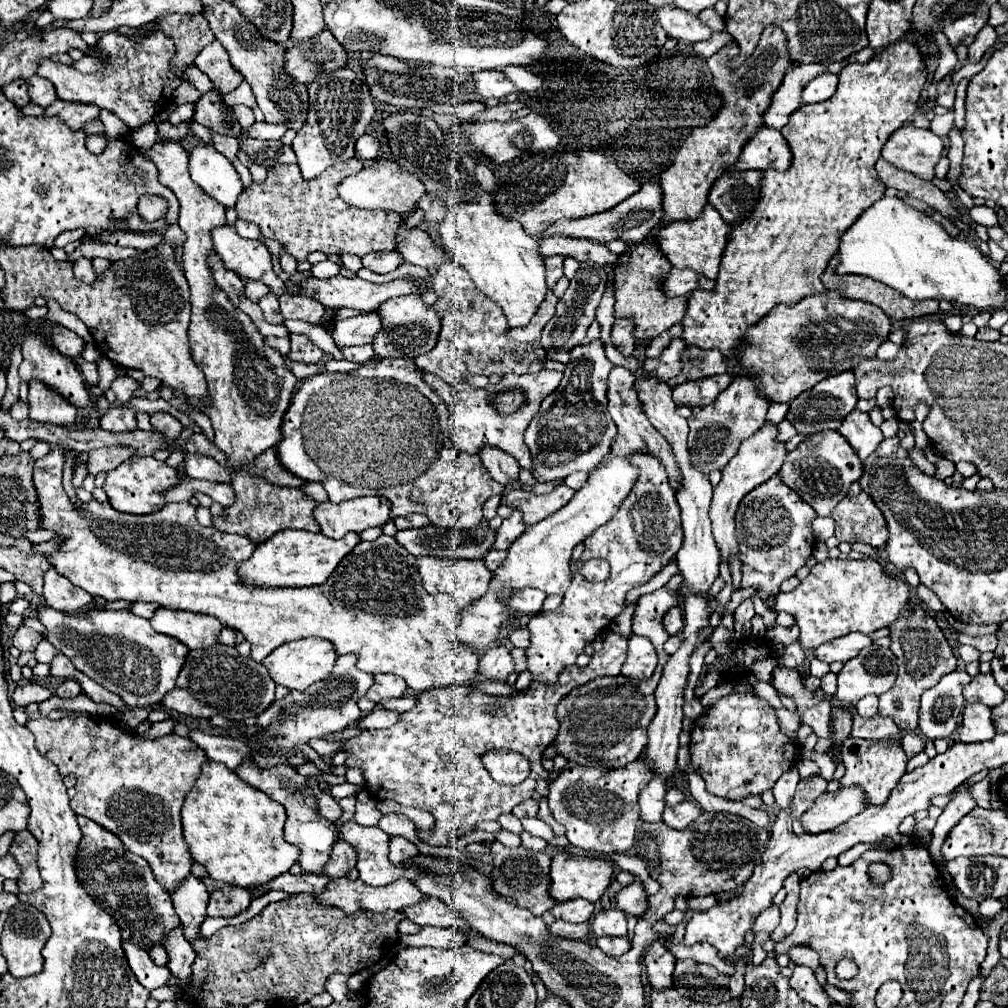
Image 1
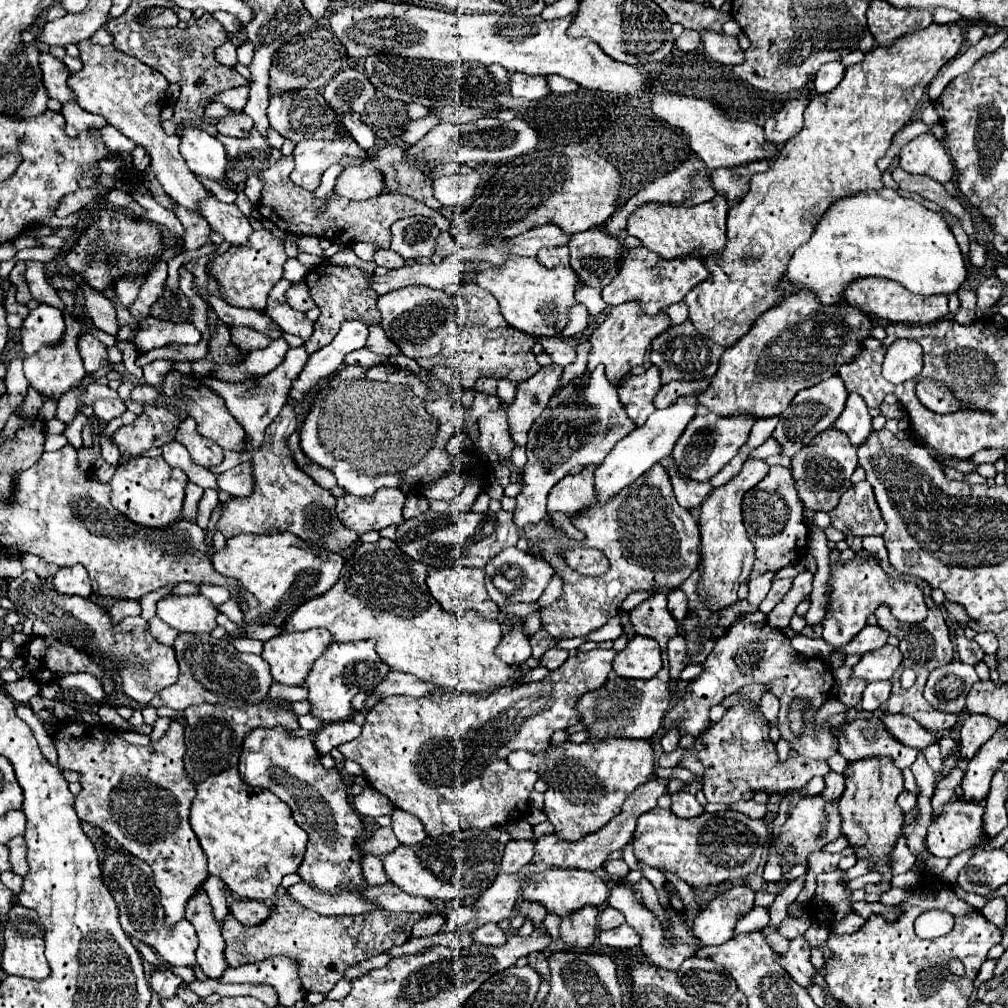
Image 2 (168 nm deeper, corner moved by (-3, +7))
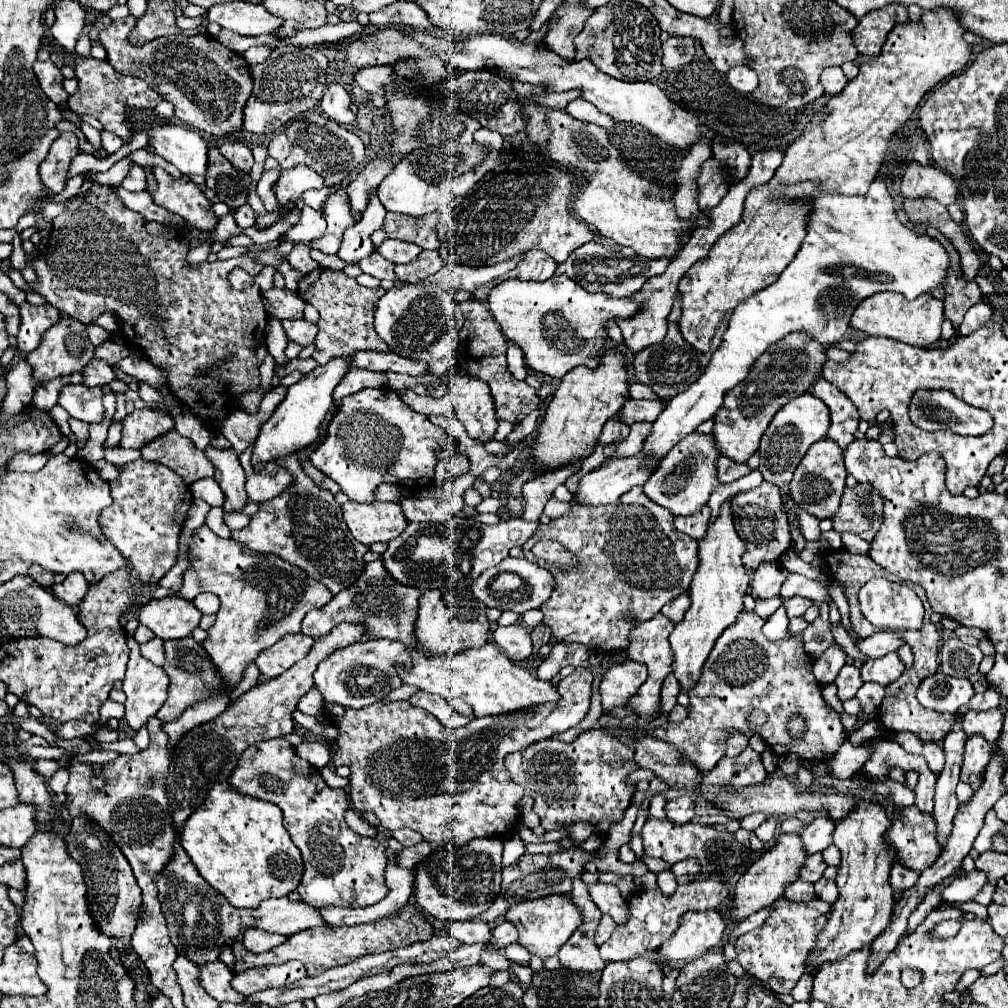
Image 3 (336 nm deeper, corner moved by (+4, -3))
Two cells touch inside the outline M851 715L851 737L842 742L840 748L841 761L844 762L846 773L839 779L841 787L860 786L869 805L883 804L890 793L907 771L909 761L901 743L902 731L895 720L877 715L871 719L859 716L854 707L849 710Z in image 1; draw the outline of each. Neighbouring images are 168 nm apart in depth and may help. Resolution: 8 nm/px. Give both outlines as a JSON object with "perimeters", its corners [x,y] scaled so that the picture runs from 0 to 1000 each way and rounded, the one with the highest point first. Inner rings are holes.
{"perimeters":[[[[847,701],[842,704],[844,709],[844,731],[856,732],[859,734],[882,734],[889,733],[891,735],[895,732],[895,725],[891,723],[888,714],[883,711],[870,709],[865,710],[864,713],[852,710]]],[[[842,731],[835,736],[833,751],[839,762],[839,767],[832,773],[834,781],[853,780],[862,799],[876,798],[883,791],[883,787],[900,765],[902,755],[894,737],[889,733],[868,735]]]]}

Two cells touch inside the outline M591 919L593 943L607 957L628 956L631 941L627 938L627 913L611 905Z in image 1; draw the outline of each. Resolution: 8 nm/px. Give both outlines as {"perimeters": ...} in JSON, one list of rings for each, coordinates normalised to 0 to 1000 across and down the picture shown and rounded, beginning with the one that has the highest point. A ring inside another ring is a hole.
{"perimeters":[[[[606,898],[600,900],[595,907],[588,908],[586,912],[587,931],[590,930],[617,930],[622,929],[622,906]]],[[[622,929],[617,930],[590,930],[588,936],[594,940],[595,946],[602,949],[623,948],[626,934]]]]}

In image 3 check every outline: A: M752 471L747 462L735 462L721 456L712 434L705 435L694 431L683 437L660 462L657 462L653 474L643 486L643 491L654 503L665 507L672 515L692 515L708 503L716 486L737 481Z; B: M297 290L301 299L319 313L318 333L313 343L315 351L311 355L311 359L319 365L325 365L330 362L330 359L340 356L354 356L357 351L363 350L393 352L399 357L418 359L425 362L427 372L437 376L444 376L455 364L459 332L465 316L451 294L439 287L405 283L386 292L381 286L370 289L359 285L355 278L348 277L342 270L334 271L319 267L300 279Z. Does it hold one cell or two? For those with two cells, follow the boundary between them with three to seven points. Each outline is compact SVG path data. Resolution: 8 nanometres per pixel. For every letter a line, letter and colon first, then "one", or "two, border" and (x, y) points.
A: two, border (720, 455), (714, 462), (714, 467), (717, 478), (721, 483)
B: two, border (386, 293), (374, 304), (372, 322), (375, 332), (391, 351)

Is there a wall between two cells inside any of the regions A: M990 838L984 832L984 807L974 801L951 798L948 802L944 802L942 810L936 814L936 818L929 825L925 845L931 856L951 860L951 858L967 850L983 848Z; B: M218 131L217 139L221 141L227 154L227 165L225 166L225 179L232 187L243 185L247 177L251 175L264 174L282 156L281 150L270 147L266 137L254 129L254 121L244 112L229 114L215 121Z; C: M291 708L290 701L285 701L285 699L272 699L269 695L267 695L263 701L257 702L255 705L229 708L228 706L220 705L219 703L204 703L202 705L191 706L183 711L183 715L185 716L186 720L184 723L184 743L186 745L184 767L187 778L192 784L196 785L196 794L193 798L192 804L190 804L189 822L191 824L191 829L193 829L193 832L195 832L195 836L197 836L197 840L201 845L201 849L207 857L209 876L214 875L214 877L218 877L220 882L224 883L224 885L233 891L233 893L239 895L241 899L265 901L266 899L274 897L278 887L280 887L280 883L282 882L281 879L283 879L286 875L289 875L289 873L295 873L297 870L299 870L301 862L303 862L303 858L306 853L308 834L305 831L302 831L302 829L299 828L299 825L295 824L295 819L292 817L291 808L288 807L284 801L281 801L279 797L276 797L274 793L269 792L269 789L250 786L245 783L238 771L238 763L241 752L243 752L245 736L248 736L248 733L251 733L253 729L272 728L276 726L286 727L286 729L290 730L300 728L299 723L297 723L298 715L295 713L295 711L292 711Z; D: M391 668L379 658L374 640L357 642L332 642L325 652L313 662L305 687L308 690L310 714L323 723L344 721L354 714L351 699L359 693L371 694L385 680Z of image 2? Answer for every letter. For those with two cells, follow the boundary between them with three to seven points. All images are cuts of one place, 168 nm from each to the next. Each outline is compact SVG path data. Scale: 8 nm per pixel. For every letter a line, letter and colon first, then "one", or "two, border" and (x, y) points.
A: one
B: two, border (253, 127), (245, 137), (218, 134)
C: two, border (237, 767), (226, 768), (196, 785)
D: one

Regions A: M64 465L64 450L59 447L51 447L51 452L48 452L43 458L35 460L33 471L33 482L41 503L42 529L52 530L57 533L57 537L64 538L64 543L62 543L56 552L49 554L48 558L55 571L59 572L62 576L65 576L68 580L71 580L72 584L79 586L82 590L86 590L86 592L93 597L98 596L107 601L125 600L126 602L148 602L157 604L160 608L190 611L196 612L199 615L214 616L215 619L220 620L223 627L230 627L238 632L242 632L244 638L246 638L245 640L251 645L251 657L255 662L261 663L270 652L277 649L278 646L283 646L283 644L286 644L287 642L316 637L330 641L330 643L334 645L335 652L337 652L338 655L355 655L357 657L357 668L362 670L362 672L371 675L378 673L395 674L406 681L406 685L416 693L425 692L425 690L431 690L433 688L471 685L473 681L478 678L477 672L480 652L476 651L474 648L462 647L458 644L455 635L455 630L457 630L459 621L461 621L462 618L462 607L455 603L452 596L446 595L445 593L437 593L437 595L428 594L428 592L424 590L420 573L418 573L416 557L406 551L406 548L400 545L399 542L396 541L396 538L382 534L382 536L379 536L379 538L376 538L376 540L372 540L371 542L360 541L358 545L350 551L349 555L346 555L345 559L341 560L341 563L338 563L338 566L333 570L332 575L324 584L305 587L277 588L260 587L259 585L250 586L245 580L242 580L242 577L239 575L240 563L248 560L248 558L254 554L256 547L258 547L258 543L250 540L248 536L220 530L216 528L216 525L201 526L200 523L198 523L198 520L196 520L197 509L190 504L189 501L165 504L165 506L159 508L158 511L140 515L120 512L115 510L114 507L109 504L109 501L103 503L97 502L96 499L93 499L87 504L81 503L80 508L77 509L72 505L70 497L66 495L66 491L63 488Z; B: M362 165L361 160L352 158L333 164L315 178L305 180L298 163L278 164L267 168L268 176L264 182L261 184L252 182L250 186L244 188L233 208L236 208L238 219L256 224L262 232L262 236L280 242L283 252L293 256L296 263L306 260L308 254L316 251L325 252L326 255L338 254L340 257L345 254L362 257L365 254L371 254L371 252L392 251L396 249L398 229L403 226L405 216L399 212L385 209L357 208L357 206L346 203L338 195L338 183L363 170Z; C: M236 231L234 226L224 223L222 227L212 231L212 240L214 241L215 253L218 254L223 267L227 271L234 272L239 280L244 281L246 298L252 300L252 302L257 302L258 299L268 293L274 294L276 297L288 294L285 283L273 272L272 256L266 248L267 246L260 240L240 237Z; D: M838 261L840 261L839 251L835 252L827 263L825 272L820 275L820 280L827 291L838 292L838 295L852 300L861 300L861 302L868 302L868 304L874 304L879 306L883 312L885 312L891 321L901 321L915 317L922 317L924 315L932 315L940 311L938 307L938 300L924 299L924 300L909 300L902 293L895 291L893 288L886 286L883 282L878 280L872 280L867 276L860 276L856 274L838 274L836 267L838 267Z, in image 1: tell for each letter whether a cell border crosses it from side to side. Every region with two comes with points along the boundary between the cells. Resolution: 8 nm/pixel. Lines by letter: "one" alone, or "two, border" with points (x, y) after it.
A: one
B: one
C: two, border (244, 281), (257, 280), (269, 292)
D: one

